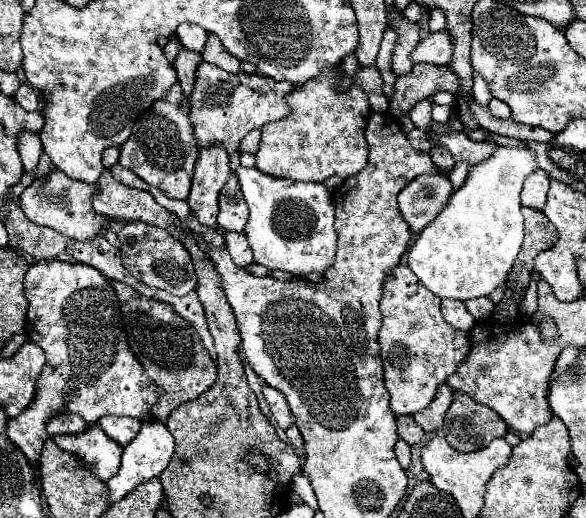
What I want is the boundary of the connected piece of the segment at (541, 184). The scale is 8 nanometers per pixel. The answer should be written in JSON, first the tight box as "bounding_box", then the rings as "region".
{"bounding_box":[522,169,550,211],"region":[[[536,169],[536,171],[524,181],[522,205],[532,207],[532,209],[536,209],[536,211],[542,211],[544,205],[546,205],[548,185],[550,185],[550,177],[548,177],[542,169]]]}

